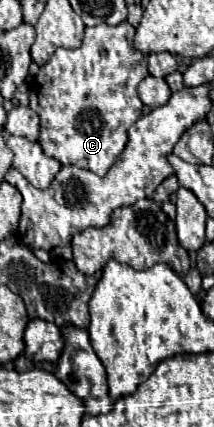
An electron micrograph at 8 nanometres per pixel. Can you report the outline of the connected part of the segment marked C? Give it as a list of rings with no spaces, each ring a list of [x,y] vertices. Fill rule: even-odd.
[[[124,21],[116,27],[106,23],[96,27],[86,27],[84,41],[78,49],[56,49],[46,65],[40,67],[40,73],[34,77],[34,95],[36,95],[36,113],[40,117],[40,137],[48,157],[58,159],[62,165],[76,165],[80,169],[88,169],[96,175],[104,175],[122,153],[128,141],[128,129],[142,115],[142,101],[136,93],[138,83],[148,75],[146,55],[134,51],[132,47],[134,27]]]

